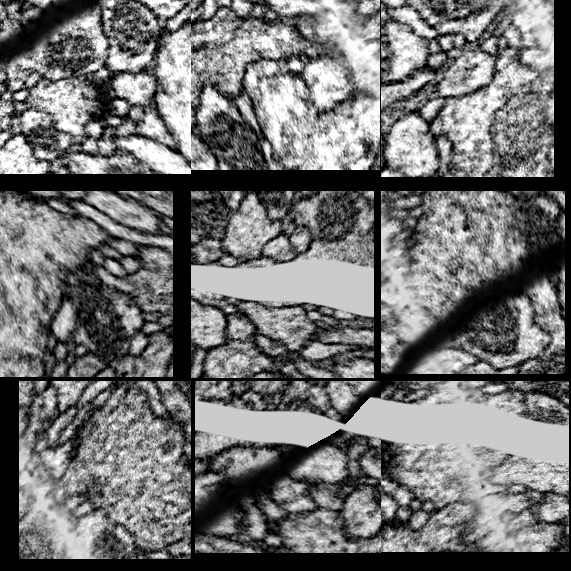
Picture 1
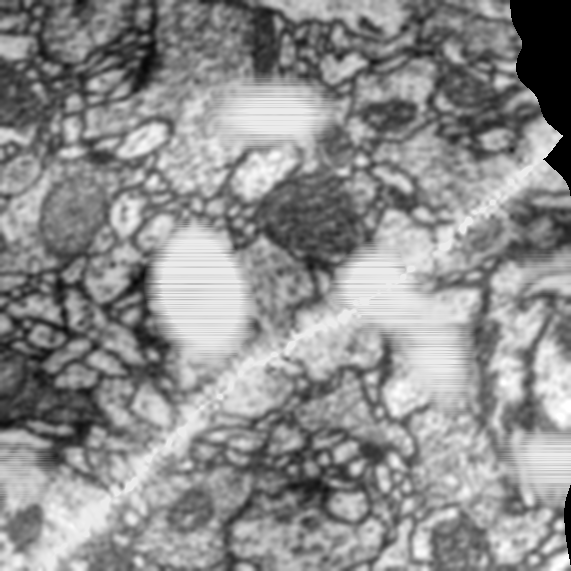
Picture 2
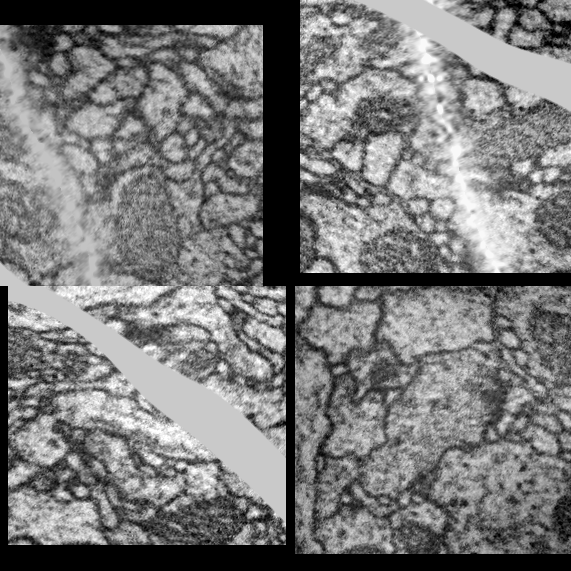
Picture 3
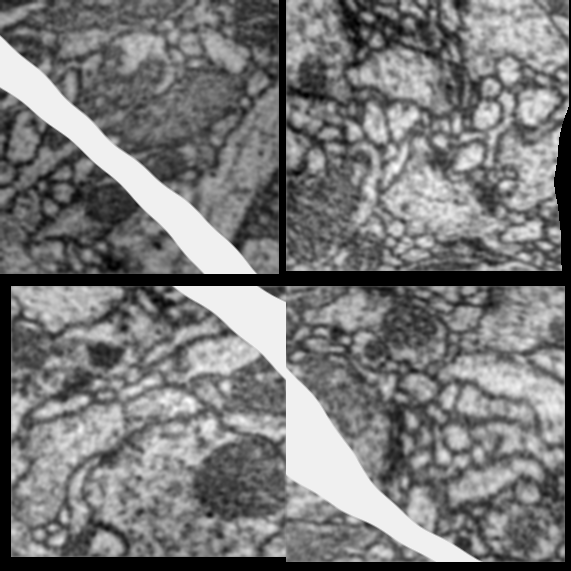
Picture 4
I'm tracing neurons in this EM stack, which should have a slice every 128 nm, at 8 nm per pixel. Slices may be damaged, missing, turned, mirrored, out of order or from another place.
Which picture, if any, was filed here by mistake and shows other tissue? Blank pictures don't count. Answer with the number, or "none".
none

